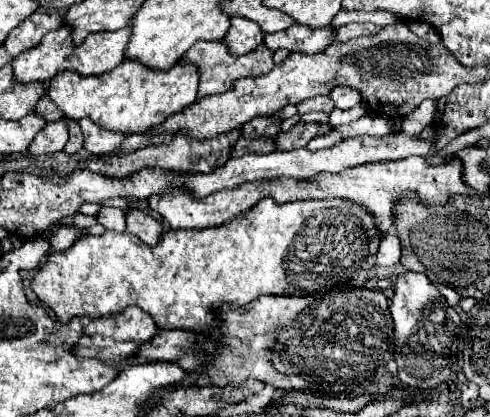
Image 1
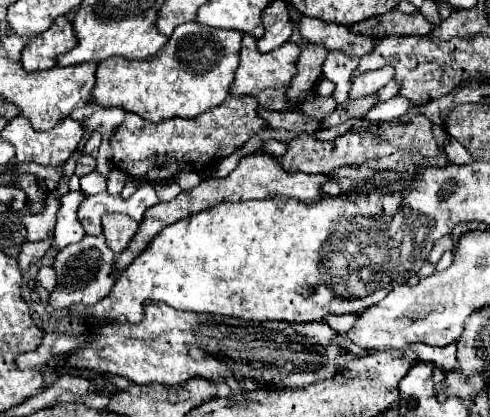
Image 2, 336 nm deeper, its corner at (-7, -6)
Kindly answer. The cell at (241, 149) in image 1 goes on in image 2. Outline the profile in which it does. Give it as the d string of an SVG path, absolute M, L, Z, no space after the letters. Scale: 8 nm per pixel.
M369 95L357 100L348 99L340 110L336 109L322 121L322 128L330 128L352 118L360 118L377 102L377 96Z

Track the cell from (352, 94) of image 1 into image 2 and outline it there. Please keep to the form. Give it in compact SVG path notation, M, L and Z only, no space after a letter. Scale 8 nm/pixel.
M383 67L377 71L367 71L365 75L359 75L349 91L349 99L359 99L365 95L373 95L377 93L383 85L387 85L393 79L393 71L391 67Z

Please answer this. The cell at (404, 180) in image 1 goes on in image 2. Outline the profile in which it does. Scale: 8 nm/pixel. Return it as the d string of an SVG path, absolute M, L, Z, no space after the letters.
M253 153L253 155L245 155L239 165L235 167L235 171L231 171L227 177L223 179L205 179L201 181L195 189L189 191L181 191L177 195L177 199L169 201L169 203L159 203L155 207L151 207L147 211L147 215L143 217L141 225L139 225L139 235L135 235L135 239L131 239L131 247L127 247L127 251L123 255L117 257L119 269L125 269L139 253L143 253L147 249L147 245L151 243L151 239L167 225L189 217L191 213L199 213L205 211L207 207L215 207L223 201L245 201L245 199L267 199L267 197L277 197L277 195L285 195L285 197L293 197L297 201L303 203L317 203L325 197L329 197L323 191L323 185L331 181L331 177L327 175L307 175L301 171L285 171L279 163L277 157L269 155L269 153Z

